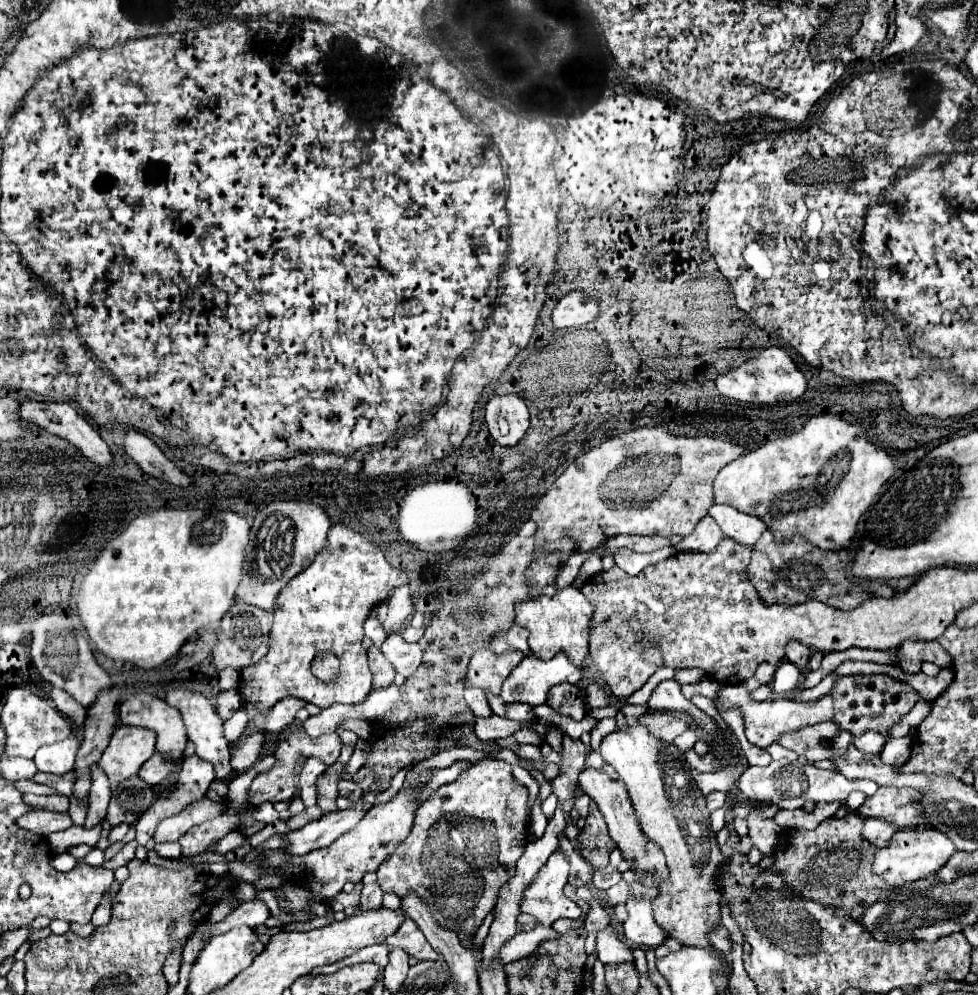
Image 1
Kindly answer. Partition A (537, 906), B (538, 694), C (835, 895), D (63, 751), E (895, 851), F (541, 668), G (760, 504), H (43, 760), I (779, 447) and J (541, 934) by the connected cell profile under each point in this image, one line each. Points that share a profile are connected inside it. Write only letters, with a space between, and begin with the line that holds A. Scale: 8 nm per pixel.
A
B F
C
D H
E
G I
J

